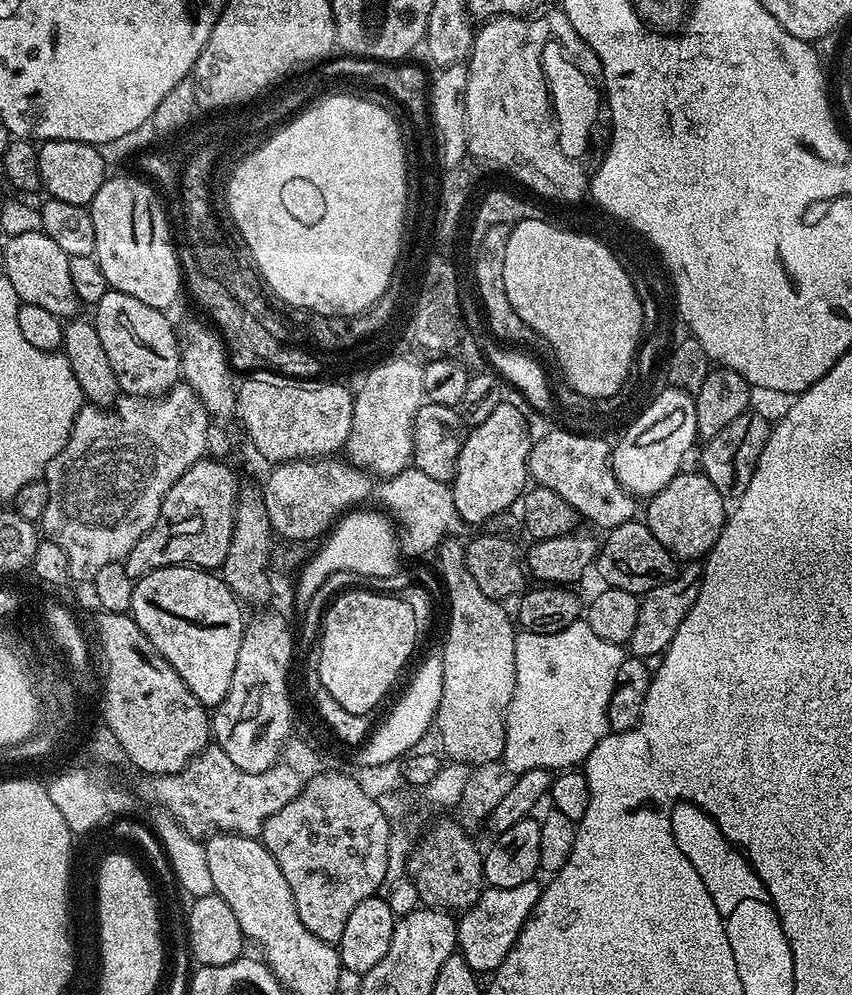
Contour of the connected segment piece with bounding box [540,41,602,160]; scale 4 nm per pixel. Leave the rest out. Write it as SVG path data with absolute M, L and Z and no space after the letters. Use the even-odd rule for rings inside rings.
M552 41L543 47L540 65L552 99L553 121L559 138L559 149L572 160L580 160L585 157L590 142L589 136L598 118L598 112L602 110L602 98L599 89L596 90L589 78L570 59L572 58L567 49Z

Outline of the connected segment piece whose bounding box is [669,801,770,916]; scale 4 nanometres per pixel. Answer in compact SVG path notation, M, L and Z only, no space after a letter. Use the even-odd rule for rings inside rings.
M680 801L669 812L669 816L675 845L694 866L695 872L702 879L703 886L721 915L726 916L745 900L769 901L768 888L763 877L760 878L747 860L733 848L729 837L717 826L713 817L705 814L703 808Z

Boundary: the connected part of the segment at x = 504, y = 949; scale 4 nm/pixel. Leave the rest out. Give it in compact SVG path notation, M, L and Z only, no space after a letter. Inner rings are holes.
M537 879L527 880L521 885L494 887L489 885L480 893L474 906L465 909L457 919L456 943L459 955L477 974L490 974L502 964L506 954L513 948L517 936L532 914L542 891Z

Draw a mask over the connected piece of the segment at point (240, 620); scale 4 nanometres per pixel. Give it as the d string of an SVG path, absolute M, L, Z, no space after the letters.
M173 566L156 568L136 580L130 615L136 619L148 641L156 647L157 654L170 662L178 678L190 686L190 694L194 694L194 698L206 706L215 706L222 702L222 698L226 698L230 690L230 678L234 678L234 662L238 662L238 646L242 646L246 623L243 610L241 601L236 599L236 595L228 589L228 583L215 571Z

